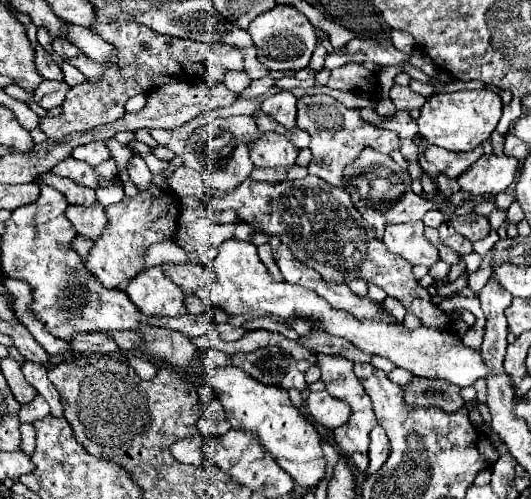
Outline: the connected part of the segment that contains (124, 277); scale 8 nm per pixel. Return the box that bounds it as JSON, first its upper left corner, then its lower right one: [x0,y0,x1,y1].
[86,185,180,287]

